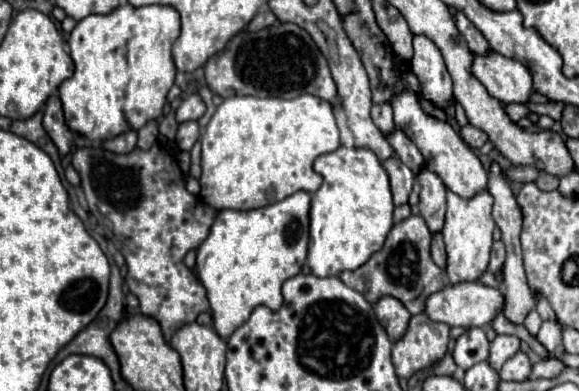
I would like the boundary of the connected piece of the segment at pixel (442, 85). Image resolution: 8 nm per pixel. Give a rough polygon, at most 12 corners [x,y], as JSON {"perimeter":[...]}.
{"perimeter":[[413,36],[411,70],[435,106],[451,100],[451,76],[439,48]]}

